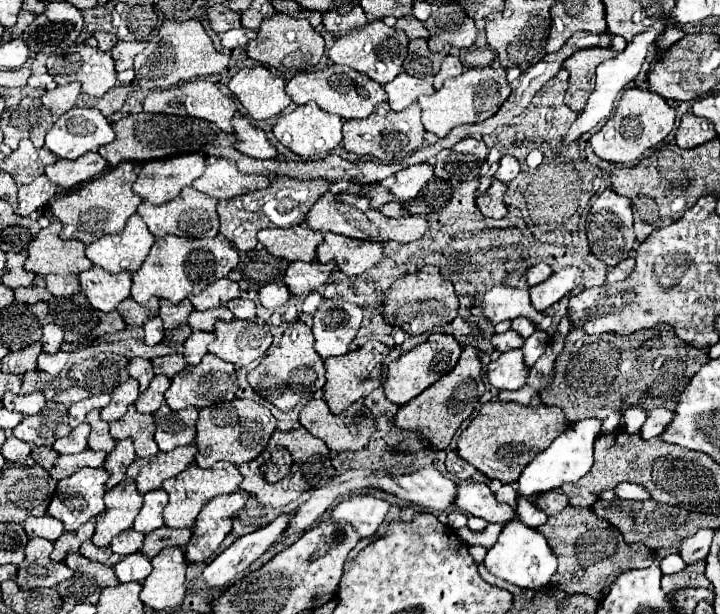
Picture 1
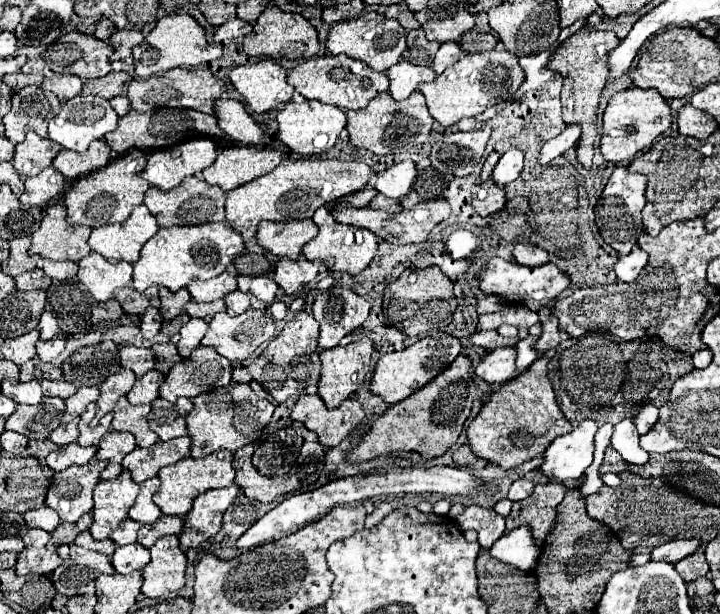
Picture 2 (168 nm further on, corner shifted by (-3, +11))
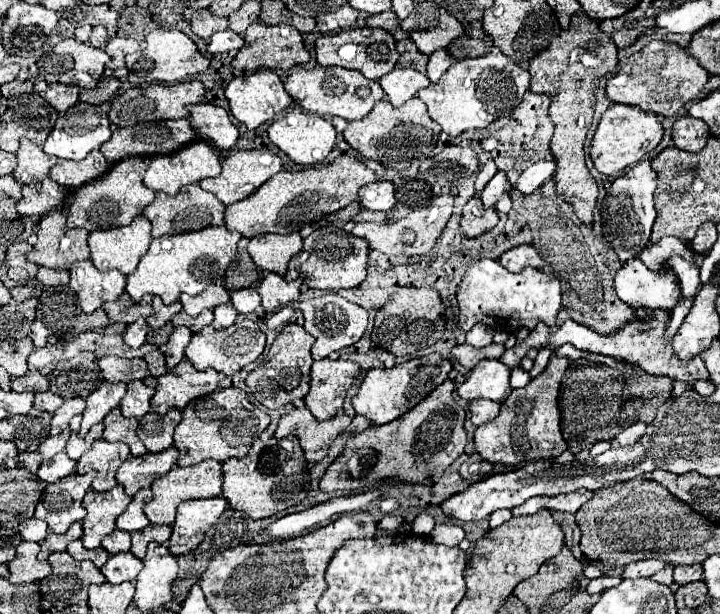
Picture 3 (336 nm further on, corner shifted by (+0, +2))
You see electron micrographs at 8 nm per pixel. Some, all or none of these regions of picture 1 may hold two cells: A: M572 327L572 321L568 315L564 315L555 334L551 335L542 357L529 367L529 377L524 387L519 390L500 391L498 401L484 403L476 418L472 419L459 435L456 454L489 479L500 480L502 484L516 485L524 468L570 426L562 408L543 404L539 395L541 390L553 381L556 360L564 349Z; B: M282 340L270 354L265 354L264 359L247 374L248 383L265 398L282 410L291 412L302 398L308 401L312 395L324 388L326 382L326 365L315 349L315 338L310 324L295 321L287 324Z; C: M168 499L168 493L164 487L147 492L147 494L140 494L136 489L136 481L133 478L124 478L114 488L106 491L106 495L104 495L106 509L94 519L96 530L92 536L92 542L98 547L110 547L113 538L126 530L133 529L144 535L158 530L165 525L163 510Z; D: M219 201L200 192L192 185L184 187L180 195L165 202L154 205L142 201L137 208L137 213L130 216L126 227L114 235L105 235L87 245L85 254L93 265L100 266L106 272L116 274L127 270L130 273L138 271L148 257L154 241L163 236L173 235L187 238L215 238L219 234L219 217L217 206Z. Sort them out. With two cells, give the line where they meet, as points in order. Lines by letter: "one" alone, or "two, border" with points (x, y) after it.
A: two, border (538, 397), (536, 396), (525, 405), (515, 402), (498, 401)
B: one
C: two, border (143, 494), (143, 504), (133, 519), (133, 528)
D: two, border (137, 212), (147, 229), (156, 239)

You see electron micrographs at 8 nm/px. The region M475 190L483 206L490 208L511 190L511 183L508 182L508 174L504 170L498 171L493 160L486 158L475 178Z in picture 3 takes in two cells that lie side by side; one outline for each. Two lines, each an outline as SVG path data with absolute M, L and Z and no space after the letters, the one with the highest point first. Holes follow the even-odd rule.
M486 158L481 169L477 173L475 178L475 190L476 196L479 196L482 190L486 187L486 184L490 182L490 179L498 172L498 168L492 159Z
M504 170L496 172L496 175L490 179L486 187L480 193L479 197L482 200L485 208L494 207L496 202L511 190L511 183L508 182L508 174Z

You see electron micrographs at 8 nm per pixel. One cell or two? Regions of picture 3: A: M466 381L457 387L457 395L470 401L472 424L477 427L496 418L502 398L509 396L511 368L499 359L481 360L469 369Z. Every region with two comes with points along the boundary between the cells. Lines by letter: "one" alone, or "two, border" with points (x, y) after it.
A: two, border (470, 401), (478, 398), (499, 401)

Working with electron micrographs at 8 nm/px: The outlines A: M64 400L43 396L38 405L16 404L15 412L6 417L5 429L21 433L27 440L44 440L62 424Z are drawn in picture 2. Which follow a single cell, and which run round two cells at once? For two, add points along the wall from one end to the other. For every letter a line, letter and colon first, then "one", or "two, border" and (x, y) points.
A: one

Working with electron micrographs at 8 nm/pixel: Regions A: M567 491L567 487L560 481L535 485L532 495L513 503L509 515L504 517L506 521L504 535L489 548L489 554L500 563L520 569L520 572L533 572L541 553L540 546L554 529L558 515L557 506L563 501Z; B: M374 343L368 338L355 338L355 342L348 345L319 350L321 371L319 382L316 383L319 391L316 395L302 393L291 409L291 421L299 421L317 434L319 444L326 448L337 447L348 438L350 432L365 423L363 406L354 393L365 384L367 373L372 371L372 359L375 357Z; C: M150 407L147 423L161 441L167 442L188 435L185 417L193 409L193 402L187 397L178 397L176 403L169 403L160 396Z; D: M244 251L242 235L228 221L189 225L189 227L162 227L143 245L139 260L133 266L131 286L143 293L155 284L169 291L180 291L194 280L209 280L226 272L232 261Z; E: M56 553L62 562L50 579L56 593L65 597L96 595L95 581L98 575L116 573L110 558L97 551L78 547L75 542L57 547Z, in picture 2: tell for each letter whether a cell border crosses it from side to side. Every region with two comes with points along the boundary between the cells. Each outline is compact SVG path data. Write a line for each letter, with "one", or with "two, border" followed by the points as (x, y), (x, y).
A: two, border (504, 534), (519, 525), (527, 525), (530, 529), (530, 535), (540, 545)
B: two, border (318, 394), (324, 404), (331, 409), (345, 398), (353, 396)
C: one
D: one
E: one

